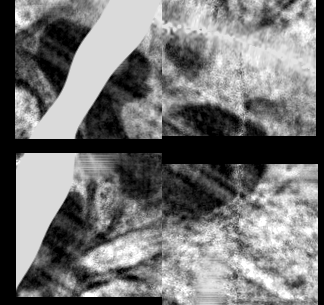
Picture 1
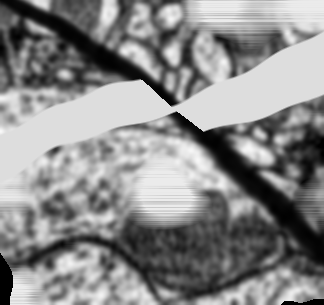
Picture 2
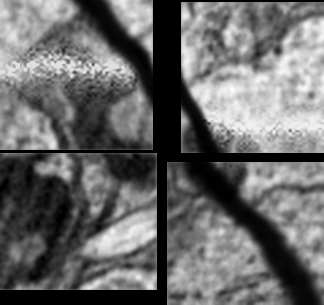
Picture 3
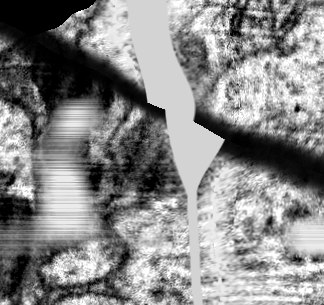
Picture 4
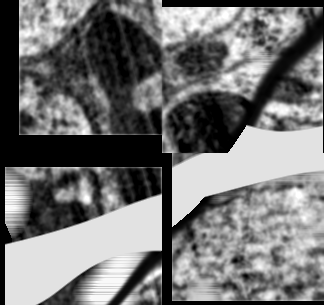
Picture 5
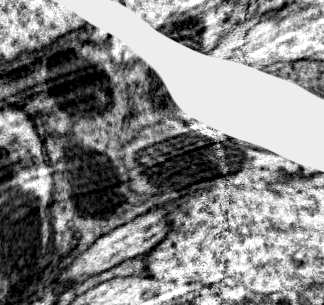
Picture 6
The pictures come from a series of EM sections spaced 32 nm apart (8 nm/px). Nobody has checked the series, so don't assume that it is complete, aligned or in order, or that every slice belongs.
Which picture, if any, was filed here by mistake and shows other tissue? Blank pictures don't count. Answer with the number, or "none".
2

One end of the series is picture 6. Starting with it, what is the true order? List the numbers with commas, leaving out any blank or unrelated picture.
6, 5, 3, 1, 4

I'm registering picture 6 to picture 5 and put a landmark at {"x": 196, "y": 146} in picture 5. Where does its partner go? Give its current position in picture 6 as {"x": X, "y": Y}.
{"x": 165, "y": 177}

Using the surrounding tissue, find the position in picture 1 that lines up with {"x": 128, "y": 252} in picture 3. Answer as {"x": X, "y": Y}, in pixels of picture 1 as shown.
{"x": 131, "y": 264}

